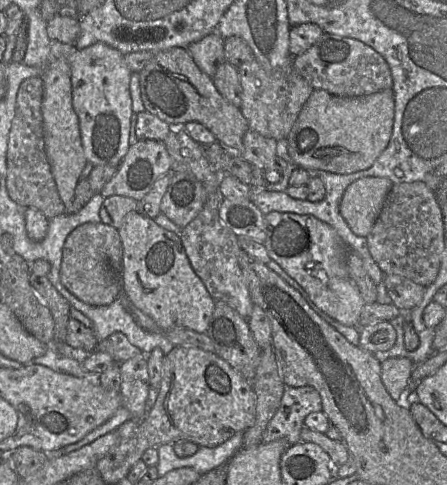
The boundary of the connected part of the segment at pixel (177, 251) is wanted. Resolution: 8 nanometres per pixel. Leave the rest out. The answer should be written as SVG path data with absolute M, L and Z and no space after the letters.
M131 211L125 215L118 234L122 246L121 293L135 307L152 318L162 330L187 328L198 333L206 333L214 311L215 300L194 272L180 236L165 230L153 219L138 211Z

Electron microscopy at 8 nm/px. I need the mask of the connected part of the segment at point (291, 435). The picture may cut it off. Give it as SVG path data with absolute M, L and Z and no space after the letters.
M285 387L280 406L269 422L261 443L287 440L290 445L301 441L305 418L312 412L322 412L322 400L313 387Z

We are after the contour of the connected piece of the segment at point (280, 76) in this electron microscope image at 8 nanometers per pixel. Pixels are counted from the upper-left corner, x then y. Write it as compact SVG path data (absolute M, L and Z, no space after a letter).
M257 59L238 67L242 87L240 110L249 129L275 140L287 139L298 115L314 88L295 70L293 64L277 69L267 69Z

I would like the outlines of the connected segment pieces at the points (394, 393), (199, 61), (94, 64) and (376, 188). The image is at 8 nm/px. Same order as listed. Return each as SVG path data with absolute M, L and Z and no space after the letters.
M389 358L381 363L381 381L396 402L403 402L411 385L415 364L407 358Z
M212 32L187 47L197 66L209 77L213 77L218 66L225 61L224 38Z
M52 41L51 58L69 62L72 106L79 120L87 161L93 166L108 165L118 168L130 147L130 124L133 115L129 89L132 72L126 65L125 56L101 42L80 50L75 44Z
M363 177L345 190L340 202L340 214L355 235L368 236L392 185L384 177Z

